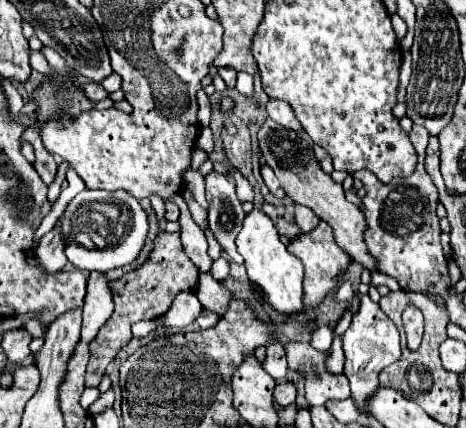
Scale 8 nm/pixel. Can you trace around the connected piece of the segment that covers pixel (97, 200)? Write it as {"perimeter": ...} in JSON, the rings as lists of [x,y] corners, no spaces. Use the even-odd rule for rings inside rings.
{"perimeter":[[[84,190],[84,192],[80,192],[80,194],[68,204],[62,222],[64,222],[64,224],[62,224],[62,234],[64,234],[64,238],[66,238],[66,250],[64,250],[64,252],[66,252],[68,262],[70,262],[72,266],[76,266],[76,268],[90,270],[90,272],[92,272],[92,270],[96,270],[96,272],[108,272],[108,270],[114,270],[114,268],[120,268],[120,266],[126,266],[126,264],[134,262],[134,260],[138,258],[140,250],[144,248],[144,242],[146,242],[146,236],[148,236],[148,214],[146,214],[146,210],[140,206],[140,202],[138,202],[134,196],[130,196],[126,190],[116,190],[116,192]],[[108,208],[110,208],[112,212],[118,212],[118,216],[120,216],[122,210],[128,210],[128,212],[130,212],[128,224],[122,228],[122,224],[116,224],[114,220],[110,220],[108,214],[104,212],[104,210],[108,210]],[[78,234],[86,234],[92,244],[82,244],[82,242],[78,242],[78,240],[76,240]]]}

